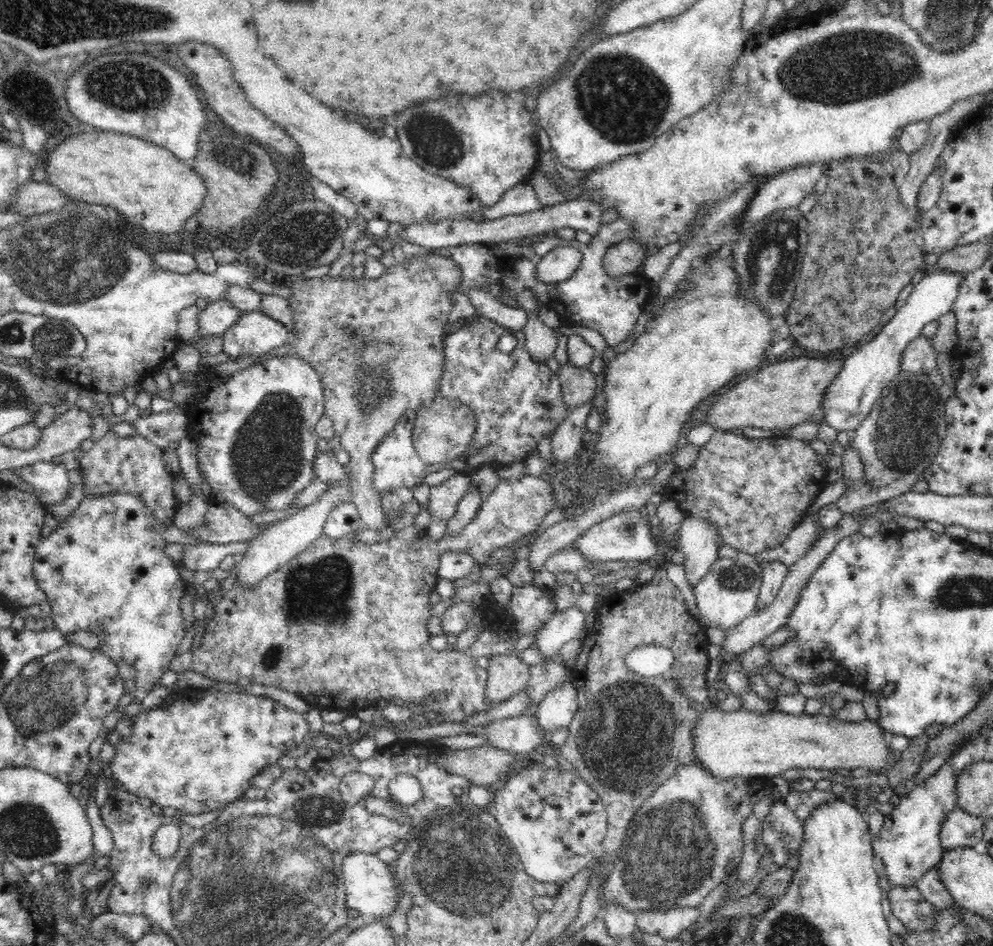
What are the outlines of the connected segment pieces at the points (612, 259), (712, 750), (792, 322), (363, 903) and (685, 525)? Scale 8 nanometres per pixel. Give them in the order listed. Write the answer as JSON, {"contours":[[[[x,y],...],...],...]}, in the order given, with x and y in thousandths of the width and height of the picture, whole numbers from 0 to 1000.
{"contours":[[[[628,253],[614,261],[606,274],[606,281],[614,294],[624,294],[628,290],[641,289],[645,279],[650,281],[650,271],[654,262],[646,254]]],[[[721,747],[708,752],[703,757],[703,765],[699,770],[698,801],[703,802],[711,813],[725,827],[737,822],[783,821],[796,812],[826,812],[839,815],[843,812],[874,812],[877,817],[885,814],[896,814],[905,805],[906,795],[901,795],[895,786],[895,780],[886,771],[887,767],[871,760],[865,763],[848,763],[842,757],[831,758],[826,755],[804,756],[788,752],[775,751],[771,754],[742,751],[729,753]]],[[[877,165],[859,166],[839,172],[833,186],[830,205],[823,209],[820,220],[811,228],[815,249],[812,268],[800,316],[789,337],[804,366],[826,373],[864,366],[864,359],[876,353],[890,330],[901,323],[910,302],[921,299],[932,283],[923,228],[907,212],[905,193],[888,172]]],[[[356,901],[344,911],[344,924],[348,938],[349,957],[354,966],[375,966],[377,970],[390,970],[401,958],[400,931],[395,928],[391,914],[380,903]]],[[[688,542],[689,550],[685,558],[684,575],[691,594],[691,612],[699,622],[713,607],[724,590],[723,580],[728,575],[722,557],[695,542]]]]}

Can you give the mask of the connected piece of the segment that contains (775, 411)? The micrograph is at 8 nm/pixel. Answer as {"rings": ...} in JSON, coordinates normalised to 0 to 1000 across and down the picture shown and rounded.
{"rings":[[[810,376],[783,382],[779,385],[773,382],[771,387],[767,388],[761,395],[741,405],[735,412],[727,416],[714,431],[710,446],[730,456],[739,455],[739,452],[748,453],[751,450],[776,456],[780,452],[794,455],[812,446],[823,446],[827,449],[830,443],[828,427],[830,427],[832,412],[840,404],[840,400],[844,397],[849,382],[849,378],[831,381]]]}

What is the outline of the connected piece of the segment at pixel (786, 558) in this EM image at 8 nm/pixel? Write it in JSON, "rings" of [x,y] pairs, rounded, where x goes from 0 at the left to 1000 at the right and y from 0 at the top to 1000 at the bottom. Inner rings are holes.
{"rings":[[[818,543],[805,556],[802,556],[802,559],[787,577],[769,581],[768,586],[762,587],[760,590],[764,595],[784,593],[792,599],[796,599],[802,592],[809,590],[815,584],[817,576],[825,570],[828,562],[829,559],[824,554],[824,543]]]}

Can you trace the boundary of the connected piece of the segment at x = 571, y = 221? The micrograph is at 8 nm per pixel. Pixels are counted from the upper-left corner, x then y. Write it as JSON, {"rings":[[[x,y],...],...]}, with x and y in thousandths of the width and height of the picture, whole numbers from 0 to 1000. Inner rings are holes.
{"rings":[[[586,207],[582,210],[576,210],[568,215],[559,216],[558,218],[546,220],[546,222],[540,222],[540,224],[517,226],[497,233],[478,235],[472,230],[449,232],[443,233],[443,235],[415,237],[415,239],[407,240],[403,251],[407,251],[407,253],[433,264],[473,257],[507,257],[516,255],[517,253],[545,248],[552,244],[560,245],[564,242],[569,243],[571,241],[577,241],[581,244],[588,243],[598,251],[606,239],[604,237],[606,223],[603,211],[597,211],[593,207]]]}

